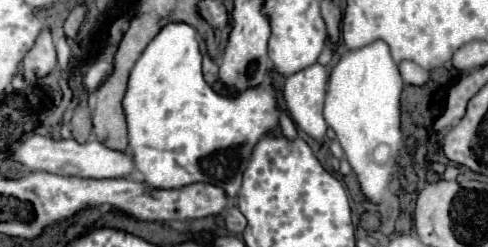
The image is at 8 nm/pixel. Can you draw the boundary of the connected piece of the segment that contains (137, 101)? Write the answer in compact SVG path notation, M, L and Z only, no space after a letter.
M169 22L135 62L123 98L129 146L149 188L209 182L221 186L233 200L257 142L279 126L277 92L271 82L265 82L235 96L217 94L203 78L203 56L195 36L193 26Z

